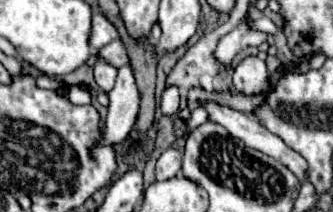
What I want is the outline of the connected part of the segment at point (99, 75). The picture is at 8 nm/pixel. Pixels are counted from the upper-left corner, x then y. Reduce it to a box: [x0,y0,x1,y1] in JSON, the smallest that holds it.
[94,59,116,93]

